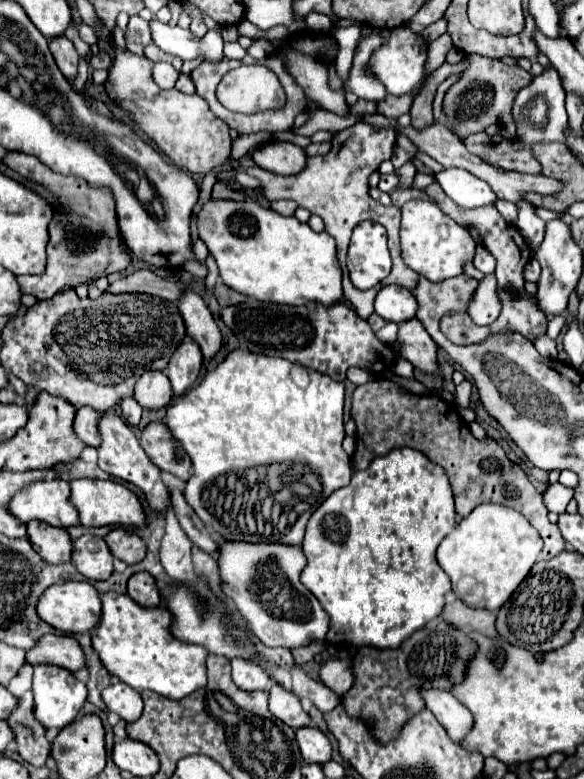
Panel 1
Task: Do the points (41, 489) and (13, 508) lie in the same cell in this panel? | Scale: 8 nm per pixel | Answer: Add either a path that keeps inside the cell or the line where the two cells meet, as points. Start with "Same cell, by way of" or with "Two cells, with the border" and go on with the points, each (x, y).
Same cell, by way of (26, 508)

